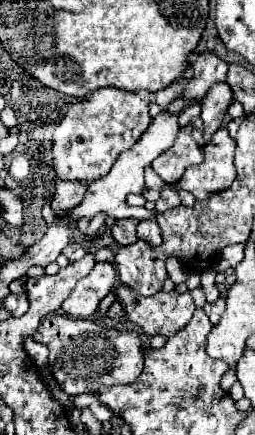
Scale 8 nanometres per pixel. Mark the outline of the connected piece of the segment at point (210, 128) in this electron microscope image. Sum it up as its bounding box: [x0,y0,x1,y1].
[201,83,233,143]

